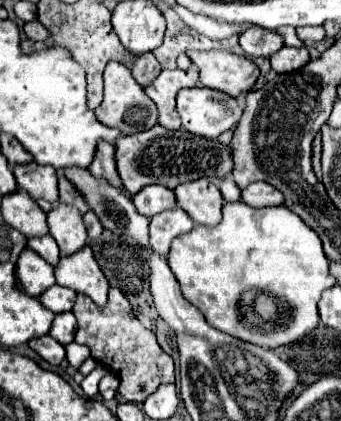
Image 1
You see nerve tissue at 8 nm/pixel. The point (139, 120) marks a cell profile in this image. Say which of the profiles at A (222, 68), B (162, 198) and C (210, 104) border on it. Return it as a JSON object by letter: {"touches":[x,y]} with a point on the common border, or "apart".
{"A":"apart","B":"apart","C":"apart"}

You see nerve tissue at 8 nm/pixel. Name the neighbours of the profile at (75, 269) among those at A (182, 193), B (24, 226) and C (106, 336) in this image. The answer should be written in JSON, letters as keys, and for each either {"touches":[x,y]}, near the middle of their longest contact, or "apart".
{"A":"apart","B":"apart","C":{"touches":[94,301]}}

